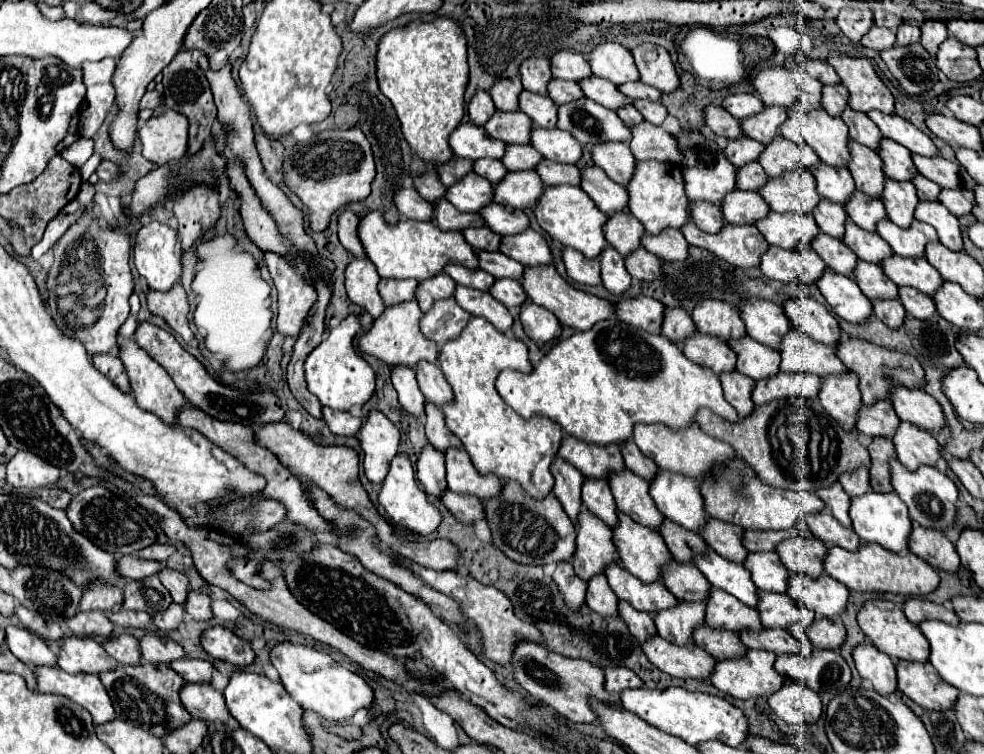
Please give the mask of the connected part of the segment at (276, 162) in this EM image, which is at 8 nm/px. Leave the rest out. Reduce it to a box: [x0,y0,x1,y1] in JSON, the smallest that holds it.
[254,133,284,183]

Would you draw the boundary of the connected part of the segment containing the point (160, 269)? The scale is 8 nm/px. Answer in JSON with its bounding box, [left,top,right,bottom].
[134,223,182,291]

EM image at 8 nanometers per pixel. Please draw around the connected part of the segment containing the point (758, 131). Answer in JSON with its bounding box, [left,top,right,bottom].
[740,107,788,145]

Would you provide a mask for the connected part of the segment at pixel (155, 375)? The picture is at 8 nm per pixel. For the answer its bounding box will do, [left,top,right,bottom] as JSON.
[118,335,186,423]

